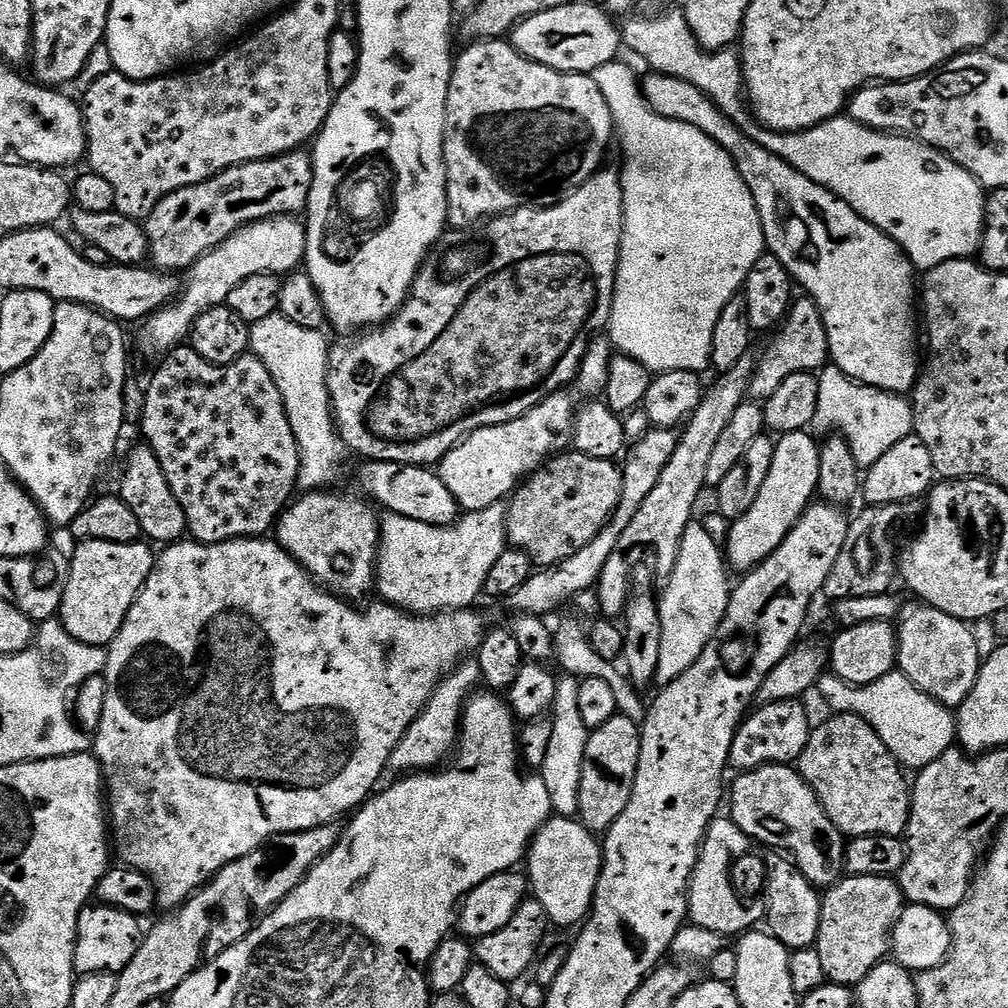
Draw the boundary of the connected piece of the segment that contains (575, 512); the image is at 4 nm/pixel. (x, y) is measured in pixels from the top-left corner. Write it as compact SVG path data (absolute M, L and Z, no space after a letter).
M565 450L549 459L548 463L541 464L537 472L533 472L515 492L512 493L510 499L507 501L508 505L508 544L511 547L518 549L520 552L525 552L527 556L532 559L533 565L540 568L552 568L556 564L560 564L566 558L570 558L578 550L582 550L584 546L590 543L597 534L605 526L608 521L612 519L614 510L618 506L618 502L622 498L622 478L624 473L621 465L616 460L603 460L602 458L590 458L586 454L577 452L575 450Z

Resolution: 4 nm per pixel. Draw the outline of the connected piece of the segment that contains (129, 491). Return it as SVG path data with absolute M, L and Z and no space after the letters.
M140 442L140 445L129 454L118 495L126 502L126 506L130 506L130 510L134 510L140 531L145 537L149 536L147 537L149 541L154 540L160 542L162 546L167 546L179 543L185 537L188 529L185 511L178 505L178 500L170 489L165 474L162 473L161 463L152 453L148 443Z

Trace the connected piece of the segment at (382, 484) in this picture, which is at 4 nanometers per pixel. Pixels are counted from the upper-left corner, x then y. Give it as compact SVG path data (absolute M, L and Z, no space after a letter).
M370 460L361 465L356 472L356 480L365 492L363 495L369 501L377 500L384 510L402 518L414 518L414 522L426 522L426 526L445 528L460 519L460 504L450 490L446 490L446 482L442 482L439 471L419 464L391 464L381 460Z

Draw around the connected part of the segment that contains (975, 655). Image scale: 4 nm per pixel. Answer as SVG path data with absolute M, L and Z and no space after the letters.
M916 607L920 608L912 608L909 612L907 609L903 613L896 628L898 670L907 680L914 682L918 690L939 704L959 709L970 690L974 690L974 682L978 682L982 663L980 644L965 621L950 618L950 614L942 614L942 610L937 608Z

